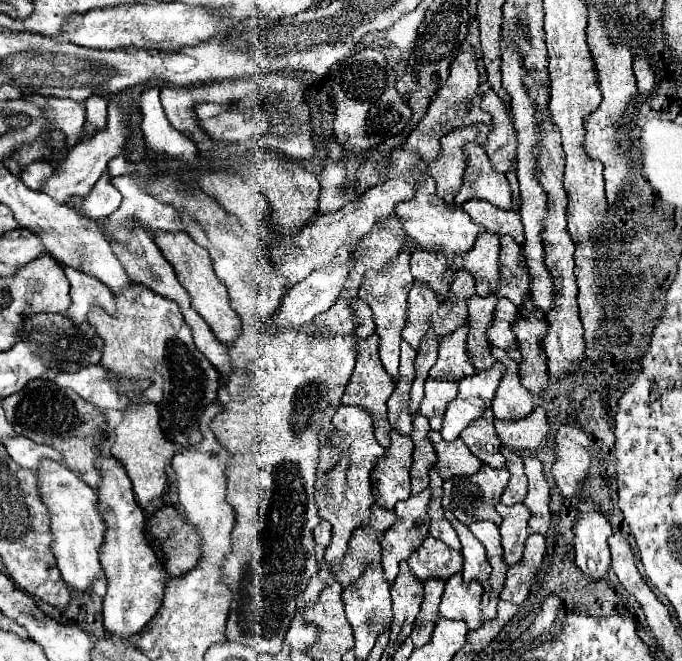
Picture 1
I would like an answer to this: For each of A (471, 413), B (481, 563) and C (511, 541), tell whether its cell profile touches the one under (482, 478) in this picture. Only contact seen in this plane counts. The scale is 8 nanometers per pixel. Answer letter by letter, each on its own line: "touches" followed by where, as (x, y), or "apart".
A: apart
B: touches (456, 518)
C: touches (499, 514)

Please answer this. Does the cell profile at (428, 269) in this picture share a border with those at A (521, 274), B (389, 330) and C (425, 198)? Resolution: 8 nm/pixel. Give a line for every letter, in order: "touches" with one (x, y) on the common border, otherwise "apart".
A: apart
B: touches (410, 268)
C: touches (445, 260)

